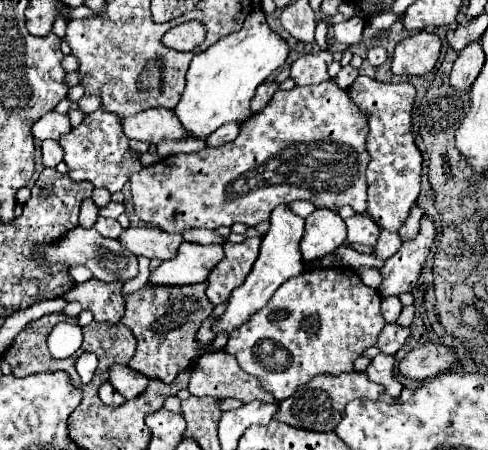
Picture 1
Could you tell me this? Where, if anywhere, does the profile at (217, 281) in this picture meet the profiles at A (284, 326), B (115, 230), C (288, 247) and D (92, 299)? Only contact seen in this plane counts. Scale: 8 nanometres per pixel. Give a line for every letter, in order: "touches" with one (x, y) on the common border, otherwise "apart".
A: apart
B: apart
C: touches (249, 273)
D: apart

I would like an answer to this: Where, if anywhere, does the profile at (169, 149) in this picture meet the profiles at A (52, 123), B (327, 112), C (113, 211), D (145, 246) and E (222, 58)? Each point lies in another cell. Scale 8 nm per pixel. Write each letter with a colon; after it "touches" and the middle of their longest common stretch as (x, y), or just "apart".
A: apart
B: touches (184, 153)
C: apart
D: apart
E: touches (196, 139)

